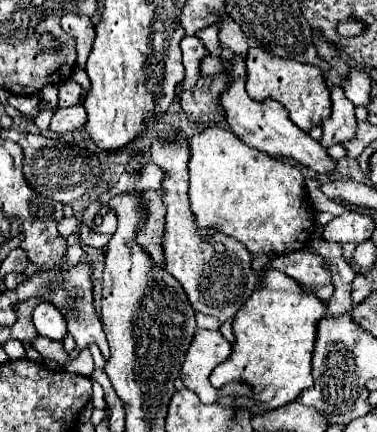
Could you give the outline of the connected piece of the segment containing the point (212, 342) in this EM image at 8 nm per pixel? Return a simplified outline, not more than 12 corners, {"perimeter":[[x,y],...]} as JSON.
{"perimeter":[[198,330],[180,378],[204,404],[220,396],[246,396],[252,388],[210,384],[216,364],[232,346],[218,330]]}

